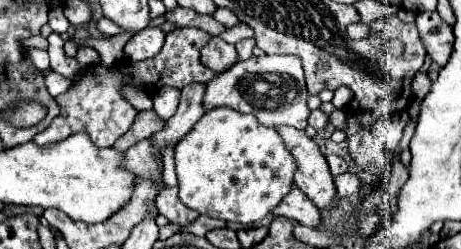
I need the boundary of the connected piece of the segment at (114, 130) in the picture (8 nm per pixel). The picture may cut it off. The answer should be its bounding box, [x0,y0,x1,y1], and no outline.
[34,27,216,147]

